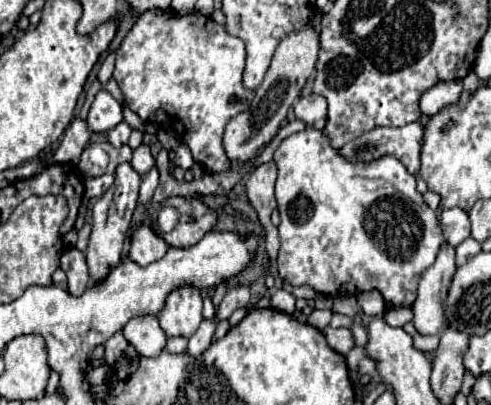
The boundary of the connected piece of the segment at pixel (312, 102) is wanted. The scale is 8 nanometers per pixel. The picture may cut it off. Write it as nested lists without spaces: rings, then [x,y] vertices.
[[[319,94],[299,98],[295,104],[295,118],[303,120],[307,126],[323,130],[327,124],[327,100]]]

